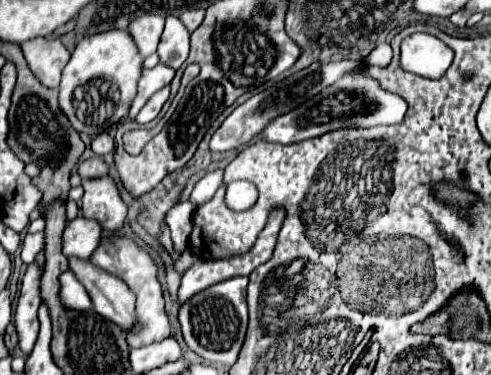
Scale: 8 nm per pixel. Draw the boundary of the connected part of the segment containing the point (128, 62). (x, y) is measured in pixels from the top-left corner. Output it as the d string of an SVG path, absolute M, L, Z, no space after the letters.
M110 29L82 39L64 67L60 81L60 109L68 117L70 125L78 133L98 135L120 123L120 119L128 115L136 97L142 61L144 59L138 53L134 39L124 29Z

